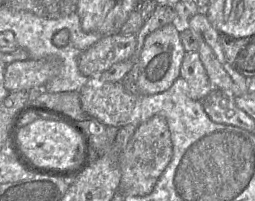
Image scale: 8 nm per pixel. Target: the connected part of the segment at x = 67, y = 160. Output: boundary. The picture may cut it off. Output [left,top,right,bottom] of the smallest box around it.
[17,120,87,171]

